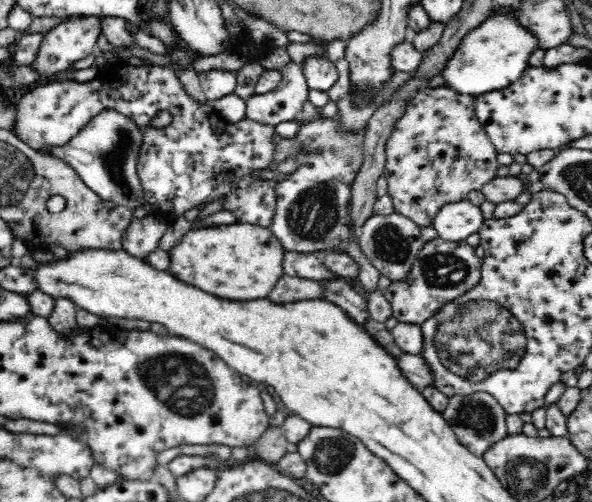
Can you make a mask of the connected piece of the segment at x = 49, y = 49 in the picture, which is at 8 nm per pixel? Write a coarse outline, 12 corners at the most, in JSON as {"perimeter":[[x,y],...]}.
{"perimeter":[[73,16],[43,35],[33,68],[48,79],[97,50],[99,16]]}

